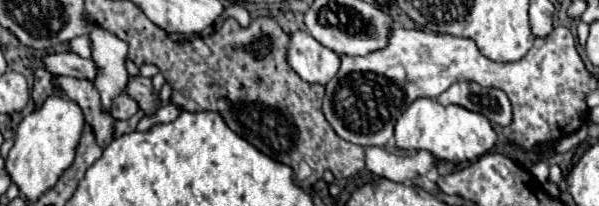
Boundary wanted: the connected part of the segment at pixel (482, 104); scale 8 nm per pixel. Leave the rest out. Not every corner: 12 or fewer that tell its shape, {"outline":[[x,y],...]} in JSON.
{"outline":[[456,82],[436,98],[484,114],[512,122],[508,96],[476,82]]}

